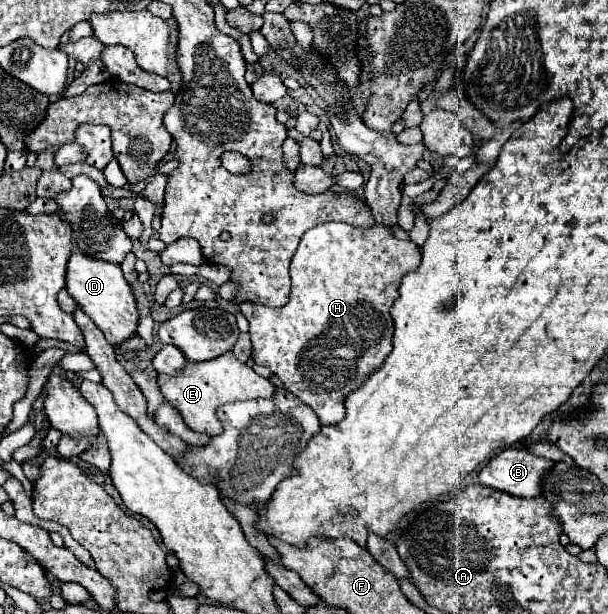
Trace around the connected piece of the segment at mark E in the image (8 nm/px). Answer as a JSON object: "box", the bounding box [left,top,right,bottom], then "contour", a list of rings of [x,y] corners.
{"box":[157,353,273,435],"contour":[[[227,353],[225,357],[215,357],[211,361],[187,361],[187,365],[175,375],[159,375],[157,379],[161,393],[165,399],[181,413],[183,421],[189,429],[209,435],[219,435],[221,423],[215,417],[215,409],[223,403],[231,401],[245,401],[245,399],[269,399],[273,395],[273,385],[269,379],[259,377],[247,363],[241,363],[233,353]]]}

